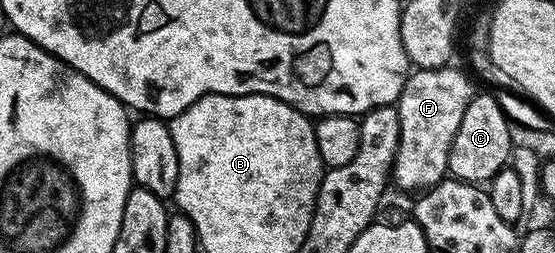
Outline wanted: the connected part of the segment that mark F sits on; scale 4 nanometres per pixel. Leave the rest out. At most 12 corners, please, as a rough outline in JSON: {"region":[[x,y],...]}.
{"region":[[451,64],[413,68],[395,103],[391,180],[431,189],[448,156],[472,81]]}

